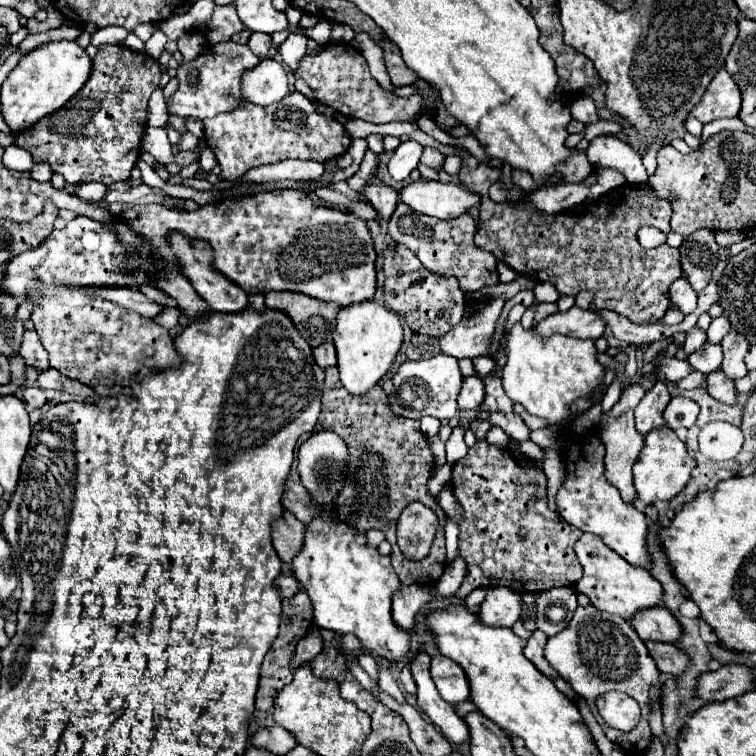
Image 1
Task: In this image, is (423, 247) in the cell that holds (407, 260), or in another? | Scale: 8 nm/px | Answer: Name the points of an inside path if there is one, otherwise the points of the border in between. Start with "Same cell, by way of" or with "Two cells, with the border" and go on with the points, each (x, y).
Two cells, with the border (389, 241), (408, 247), (419, 257), (425, 269), (428, 269), (431, 273), (446, 278), (454, 277), (459, 282), (461, 291), (468, 296)

